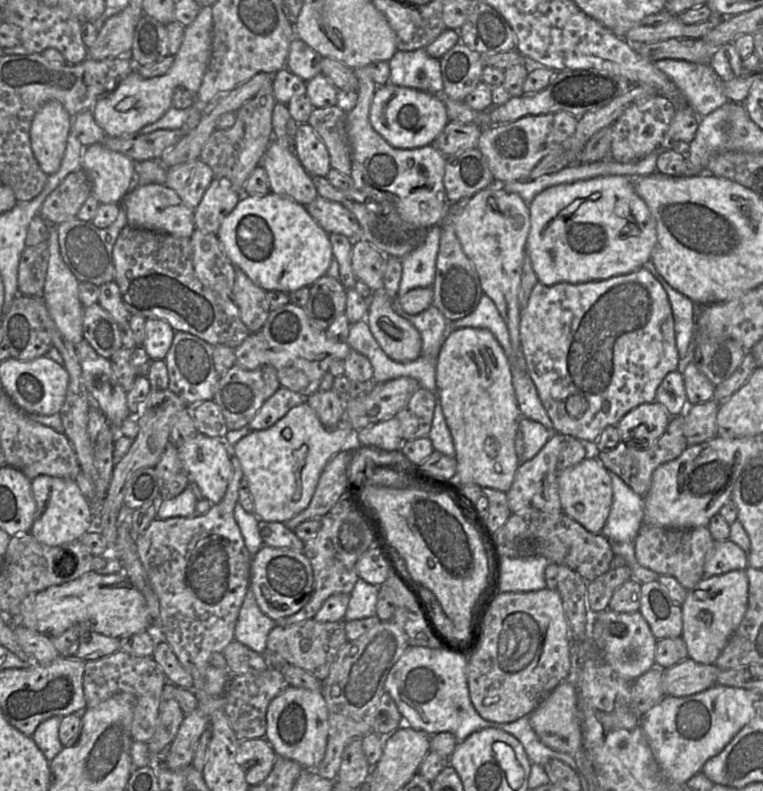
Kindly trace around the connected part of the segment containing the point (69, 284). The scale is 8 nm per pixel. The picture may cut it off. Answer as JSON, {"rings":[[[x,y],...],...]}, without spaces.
{"rings":[[[54,225],[48,238],[49,245],[49,263],[46,273],[46,280],[42,299],[48,309],[49,315],[57,326],[61,334],[72,344],[77,345],[84,339],[83,336],[83,310],[79,299],[79,281],[63,261],[60,253],[58,225]]]}

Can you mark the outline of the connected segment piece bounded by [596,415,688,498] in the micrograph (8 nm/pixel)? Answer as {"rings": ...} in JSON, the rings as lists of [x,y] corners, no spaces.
{"rings":[[[683,415],[671,417],[665,432],[654,445],[648,449],[638,449],[620,441],[615,448],[599,452],[596,457],[609,472],[615,473],[636,494],[644,498],[651,487],[652,474],[655,469],[663,463],[676,459],[688,447],[684,436],[683,424]]]}

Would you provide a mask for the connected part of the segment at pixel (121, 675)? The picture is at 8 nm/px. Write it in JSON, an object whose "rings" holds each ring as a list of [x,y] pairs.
{"rings":[[[117,652],[96,660],[85,662],[83,690],[87,707],[95,707],[111,696],[127,692],[136,698],[131,734],[134,741],[147,743],[155,734],[160,698],[167,679],[158,663],[152,656],[136,657],[126,652]]]}

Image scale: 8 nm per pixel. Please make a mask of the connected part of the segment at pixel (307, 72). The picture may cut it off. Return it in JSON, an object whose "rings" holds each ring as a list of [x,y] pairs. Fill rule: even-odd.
{"rings":[[[298,37],[290,43],[286,68],[308,82],[321,74],[322,56]]]}

